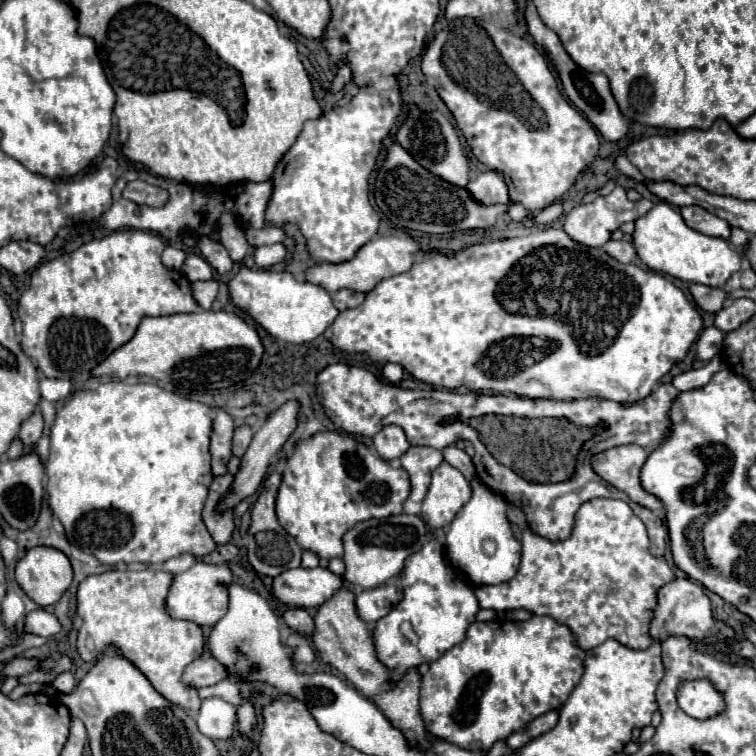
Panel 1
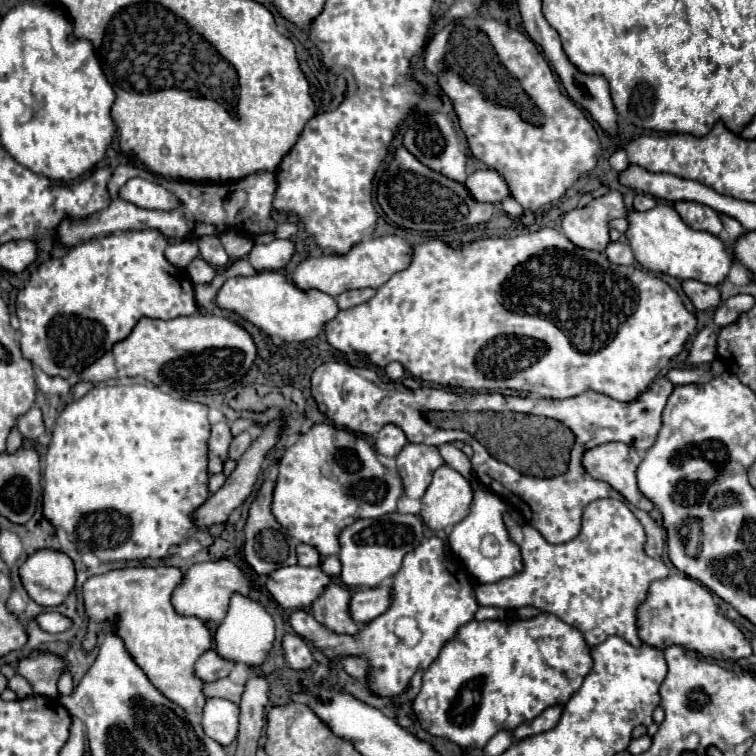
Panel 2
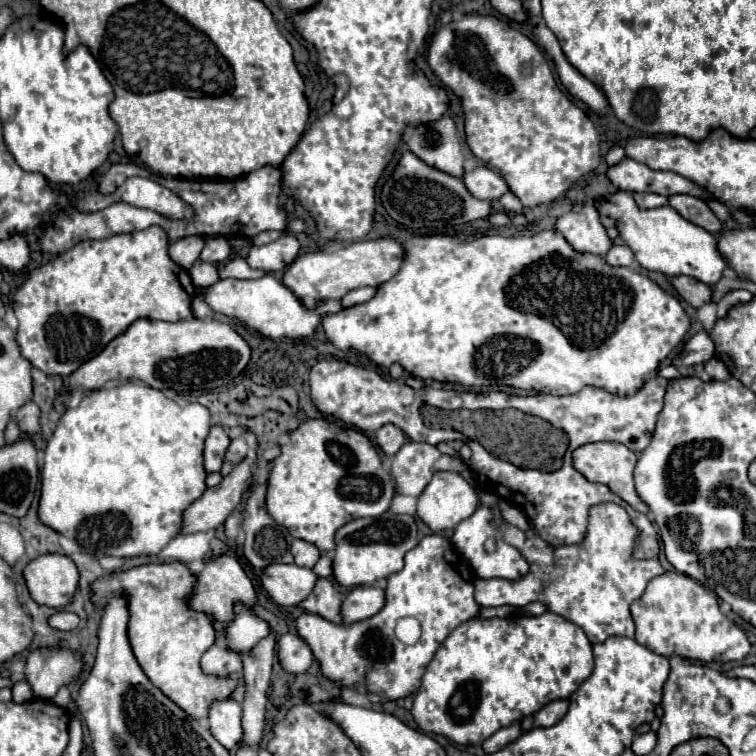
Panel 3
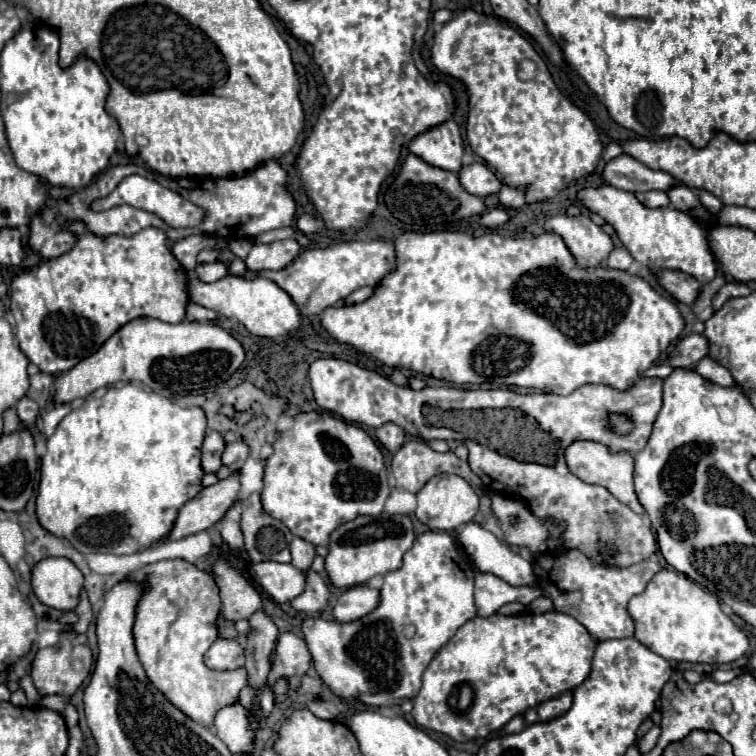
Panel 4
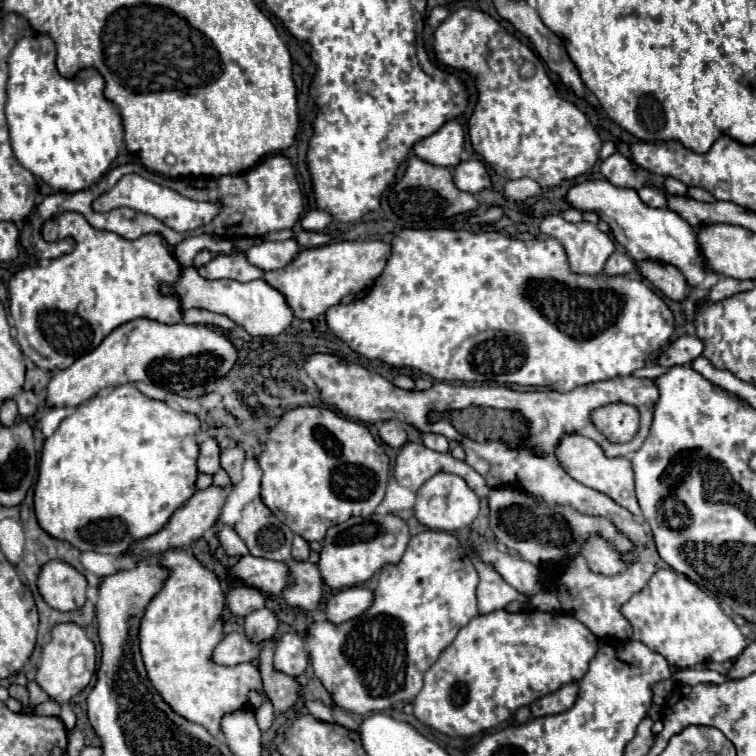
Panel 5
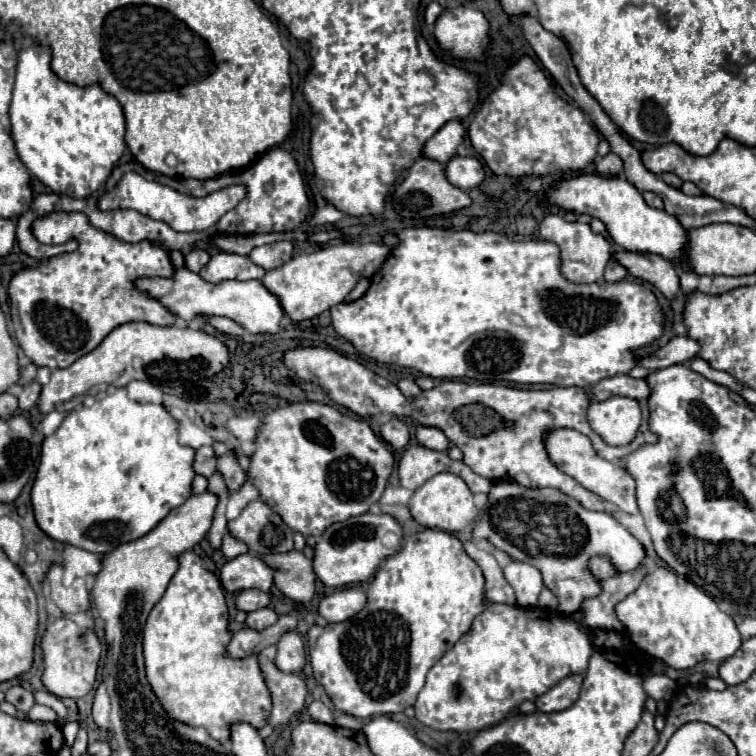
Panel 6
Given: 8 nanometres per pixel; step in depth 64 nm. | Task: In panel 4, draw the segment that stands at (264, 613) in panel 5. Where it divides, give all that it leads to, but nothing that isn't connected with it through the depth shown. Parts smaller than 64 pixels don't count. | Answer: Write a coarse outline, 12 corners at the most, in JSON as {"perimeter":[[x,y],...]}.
{"perimeter":[[262,610],[248,620],[244,668],[258,690],[268,680],[278,628]]}

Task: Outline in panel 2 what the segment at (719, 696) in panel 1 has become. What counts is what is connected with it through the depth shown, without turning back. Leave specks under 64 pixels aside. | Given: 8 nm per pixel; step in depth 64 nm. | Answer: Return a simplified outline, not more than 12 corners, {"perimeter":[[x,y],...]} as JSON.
{"perimeter":[[700,688],[688,694],[688,708],[700,710],[708,704],[706,696]]}

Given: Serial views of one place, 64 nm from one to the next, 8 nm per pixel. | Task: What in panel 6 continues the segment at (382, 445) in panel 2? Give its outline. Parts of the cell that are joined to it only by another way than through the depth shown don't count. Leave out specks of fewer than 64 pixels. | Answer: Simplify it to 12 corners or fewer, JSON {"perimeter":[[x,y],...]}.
{"perimeter":[[398,418],[382,424],[380,434],[392,448],[402,450],[410,440]]}

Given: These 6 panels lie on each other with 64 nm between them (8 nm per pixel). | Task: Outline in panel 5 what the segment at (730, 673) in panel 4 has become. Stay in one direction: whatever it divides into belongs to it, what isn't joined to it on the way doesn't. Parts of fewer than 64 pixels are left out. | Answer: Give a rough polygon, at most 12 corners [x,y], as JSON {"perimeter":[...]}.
{"perimeter":[[684,668],[674,672],[674,682],[696,686],[700,682],[722,684],[726,674],[714,670]]}

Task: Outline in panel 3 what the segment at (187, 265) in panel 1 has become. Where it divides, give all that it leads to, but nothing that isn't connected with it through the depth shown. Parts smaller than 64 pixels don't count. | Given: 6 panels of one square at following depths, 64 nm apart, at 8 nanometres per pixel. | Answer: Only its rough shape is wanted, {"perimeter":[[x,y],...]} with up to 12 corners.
{"perimeter":[[196,260],[188,272],[194,286],[212,286],[218,280],[214,264]]}

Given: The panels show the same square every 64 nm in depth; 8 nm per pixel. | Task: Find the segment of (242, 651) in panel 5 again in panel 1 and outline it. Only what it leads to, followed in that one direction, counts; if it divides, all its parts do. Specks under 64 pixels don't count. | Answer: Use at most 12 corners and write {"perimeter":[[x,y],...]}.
{"perimeter":[[202,656],[188,664],[182,682],[190,688],[214,686],[224,668]]}

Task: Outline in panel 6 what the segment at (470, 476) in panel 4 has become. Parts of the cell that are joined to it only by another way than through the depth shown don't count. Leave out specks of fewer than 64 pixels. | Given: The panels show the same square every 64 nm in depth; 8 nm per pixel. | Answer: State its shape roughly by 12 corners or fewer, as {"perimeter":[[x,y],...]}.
{"perimeter":[[420,444],[408,446],[398,462],[400,484],[420,488],[440,472],[460,476],[474,494],[490,480]]}

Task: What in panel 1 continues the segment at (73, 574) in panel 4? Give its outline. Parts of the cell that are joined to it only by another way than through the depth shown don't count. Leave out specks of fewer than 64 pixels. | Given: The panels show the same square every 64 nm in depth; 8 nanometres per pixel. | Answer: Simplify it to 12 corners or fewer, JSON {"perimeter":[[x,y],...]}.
{"perimeter":[[34,546],[18,560],[16,582],[50,606],[72,582],[70,560]]}

